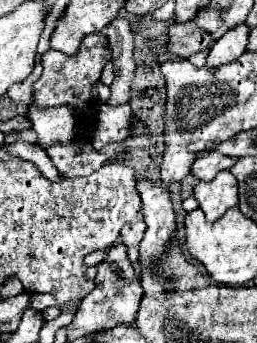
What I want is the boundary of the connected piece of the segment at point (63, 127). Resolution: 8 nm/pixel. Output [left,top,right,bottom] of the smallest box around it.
[28,106,78,148]

